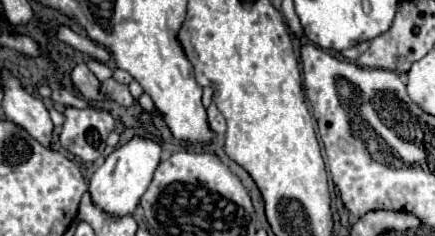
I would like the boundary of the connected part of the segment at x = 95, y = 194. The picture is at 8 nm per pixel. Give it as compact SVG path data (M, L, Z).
M133 137L129 143L117 147L107 159L105 163L93 173L91 181L89 181L89 195L93 199L93 203L107 215L119 219L125 215L131 215L143 193L147 191L147 185L153 179L153 173L159 165L159 157L161 157L161 147L155 141L143 139L143 137Z

